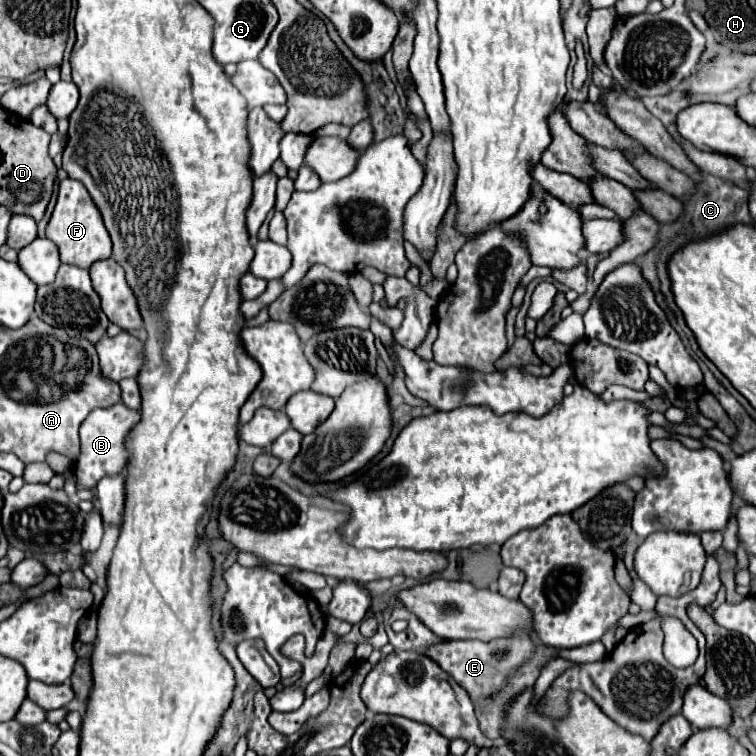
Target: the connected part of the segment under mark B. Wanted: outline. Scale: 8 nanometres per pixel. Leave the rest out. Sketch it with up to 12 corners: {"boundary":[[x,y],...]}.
{"boundary":[[123,403],[89,413],[79,429],[77,489],[119,475],[139,411]]}

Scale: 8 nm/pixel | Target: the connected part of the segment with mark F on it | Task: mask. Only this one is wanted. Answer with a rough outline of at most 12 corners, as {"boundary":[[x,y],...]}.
{"boundary":[[59,183],[47,237],[61,263],[89,269],[111,239],[85,187]]}

